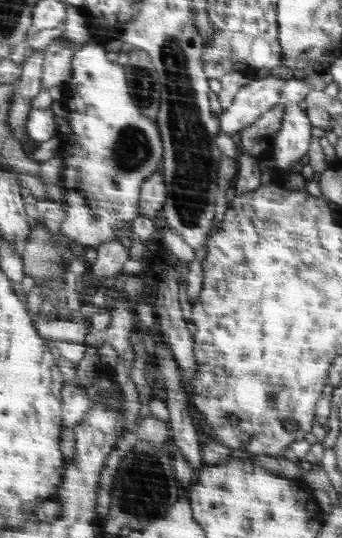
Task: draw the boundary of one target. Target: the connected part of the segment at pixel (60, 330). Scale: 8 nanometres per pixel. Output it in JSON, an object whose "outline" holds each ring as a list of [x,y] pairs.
{"outline":[[[40,315],[32,318],[36,328],[40,331],[40,336],[51,341],[84,343],[90,335],[88,328],[93,327],[90,316],[84,321],[67,319],[64,316],[55,321],[48,321]]]}

